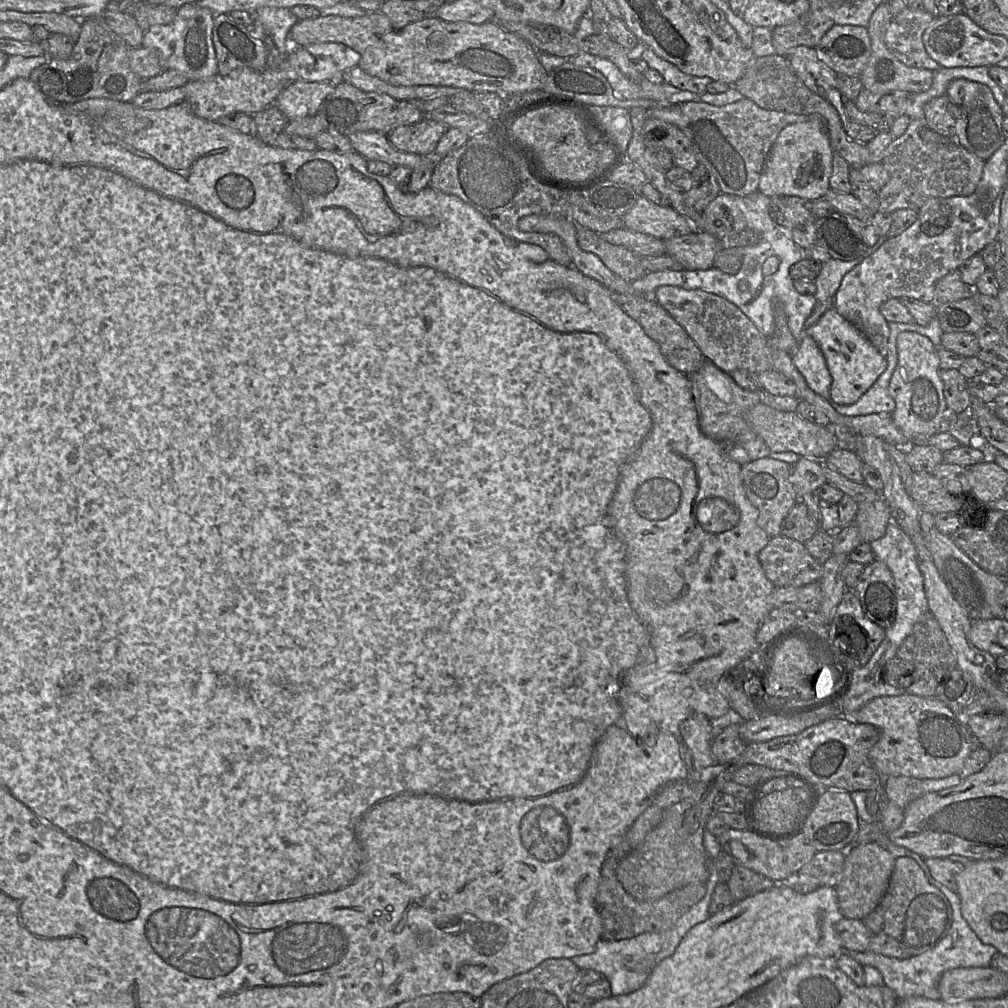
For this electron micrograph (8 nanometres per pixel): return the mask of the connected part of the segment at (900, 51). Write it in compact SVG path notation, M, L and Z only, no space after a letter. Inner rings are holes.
M908 7L893 16L885 32L888 50L907 66L938 70L941 66L929 56L922 41L925 29L935 17L926 10Z

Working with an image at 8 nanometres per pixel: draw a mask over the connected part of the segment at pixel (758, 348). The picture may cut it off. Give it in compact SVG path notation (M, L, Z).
M660 286L657 288L653 298L695 342L705 359L715 365L721 371L731 372L743 369L760 374L772 369L771 348L766 337L756 328L754 323L745 316L734 304L726 299L700 289L686 290L677 286Z

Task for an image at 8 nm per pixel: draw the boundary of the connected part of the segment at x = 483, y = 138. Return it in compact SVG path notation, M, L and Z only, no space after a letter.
M493 127L486 133L469 138L463 146L437 160L430 187L459 197L479 211L492 226L508 238L537 245L556 263L565 267L572 266L568 251L558 235L523 232L518 228L518 221L532 214L560 215L570 219L570 192L537 182L530 175L524 161L499 142Z

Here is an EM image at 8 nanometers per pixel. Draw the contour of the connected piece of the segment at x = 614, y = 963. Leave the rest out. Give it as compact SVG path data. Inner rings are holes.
M706 828L703 832L703 837L704 847L711 859L708 862L709 879L707 881L706 893L671 929L658 933L643 933L633 938L618 941L608 941L601 938L594 952L571 958L574 964L580 969L592 969L601 973L603 977L606 977L611 984L611 996L629 994L641 988L648 980L653 969L662 960L670 957L675 952L685 934L693 926L707 920L711 916L709 913L709 905L713 891L719 882L718 873L712 859L716 858L722 849L718 838Z

